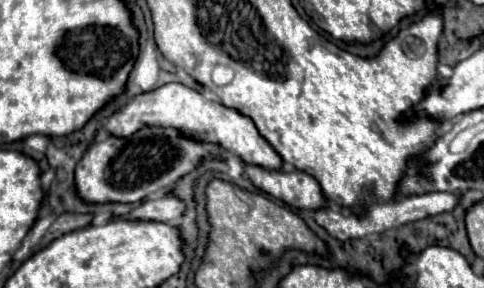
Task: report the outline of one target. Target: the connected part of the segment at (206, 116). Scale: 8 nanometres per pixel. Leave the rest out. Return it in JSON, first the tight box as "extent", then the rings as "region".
{"extent":[102,82,282,170],"region":[[[170,82],[150,92],[142,92],[134,96],[132,100],[126,102],[126,106],[112,112],[110,118],[106,118],[102,128],[112,136],[124,138],[146,126],[162,126],[162,128],[170,126],[170,128],[180,130],[190,140],[220,146],[222,150],[234,154],[244,164],[260,166],[266,170],[282,170],[282,156],[268,144],[268,140],[262,138],[262,134],[258,132],[250,116],[234,108],[228,108],[220,102],[206,100],[198,90],[178,84],[178,82]]]}

